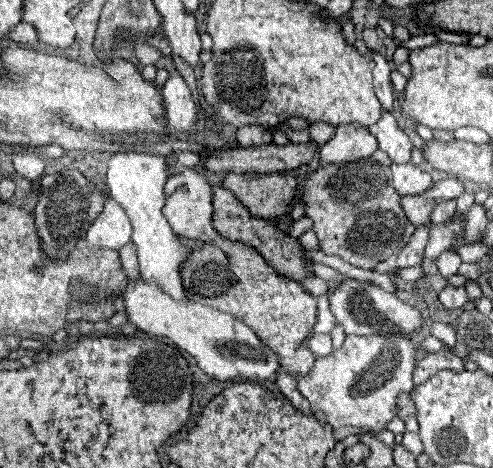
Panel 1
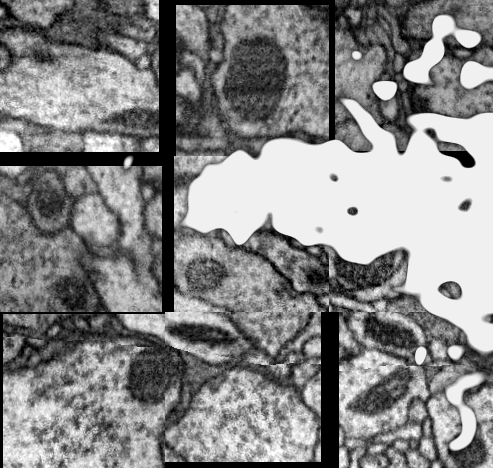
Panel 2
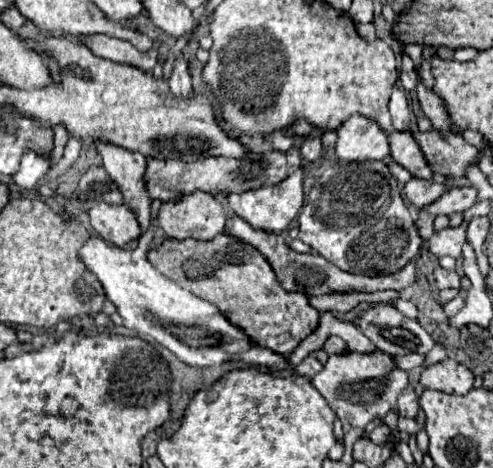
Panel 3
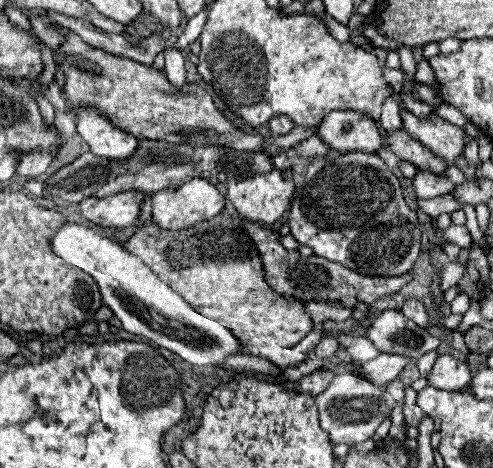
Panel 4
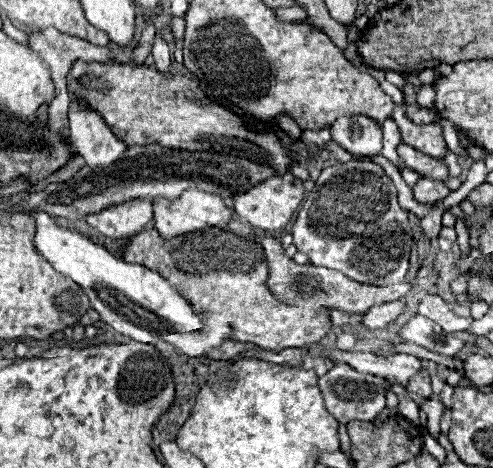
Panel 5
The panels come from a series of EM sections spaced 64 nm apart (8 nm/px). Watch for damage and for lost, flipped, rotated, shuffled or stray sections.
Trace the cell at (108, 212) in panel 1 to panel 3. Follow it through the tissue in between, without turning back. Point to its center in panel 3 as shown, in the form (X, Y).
(119, 226)

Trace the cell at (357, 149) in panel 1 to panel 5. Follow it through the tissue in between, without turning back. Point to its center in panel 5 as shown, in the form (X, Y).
(361, 136)

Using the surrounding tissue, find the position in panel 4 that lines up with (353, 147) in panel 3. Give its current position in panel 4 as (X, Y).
(337, 144)

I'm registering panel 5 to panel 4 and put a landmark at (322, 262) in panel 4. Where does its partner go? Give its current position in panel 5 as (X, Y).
(319, 268)

